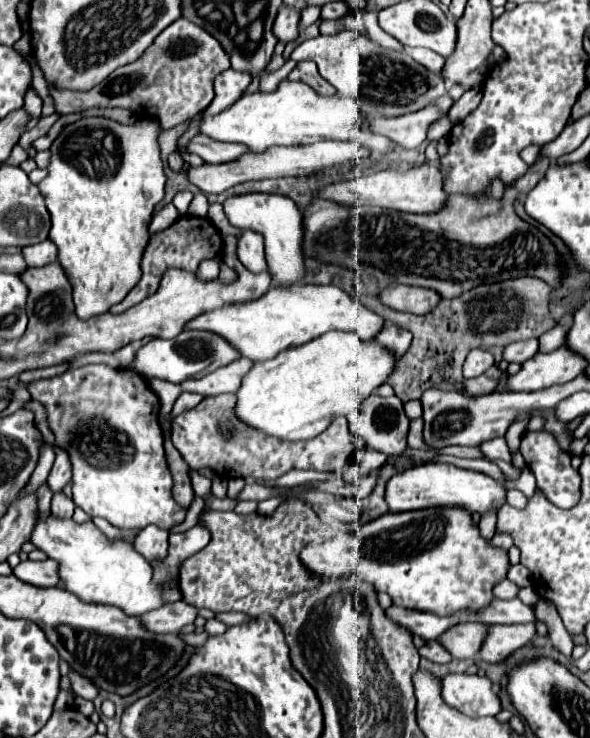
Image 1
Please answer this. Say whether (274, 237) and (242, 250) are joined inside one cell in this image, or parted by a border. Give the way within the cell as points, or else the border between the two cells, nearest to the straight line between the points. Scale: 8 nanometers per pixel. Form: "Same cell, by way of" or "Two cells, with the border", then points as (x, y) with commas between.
Two cells, with the border (241, 231), (254, 231), (255, 233), (260, 233), (263, 236), (265, 242), (266, 260), (269, 266), (268, 271)

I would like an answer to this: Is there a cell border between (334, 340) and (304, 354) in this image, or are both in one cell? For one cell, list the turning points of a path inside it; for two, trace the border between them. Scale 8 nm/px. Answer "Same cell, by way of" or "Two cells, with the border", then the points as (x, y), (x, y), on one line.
Same cell, by way of (320, 350)

